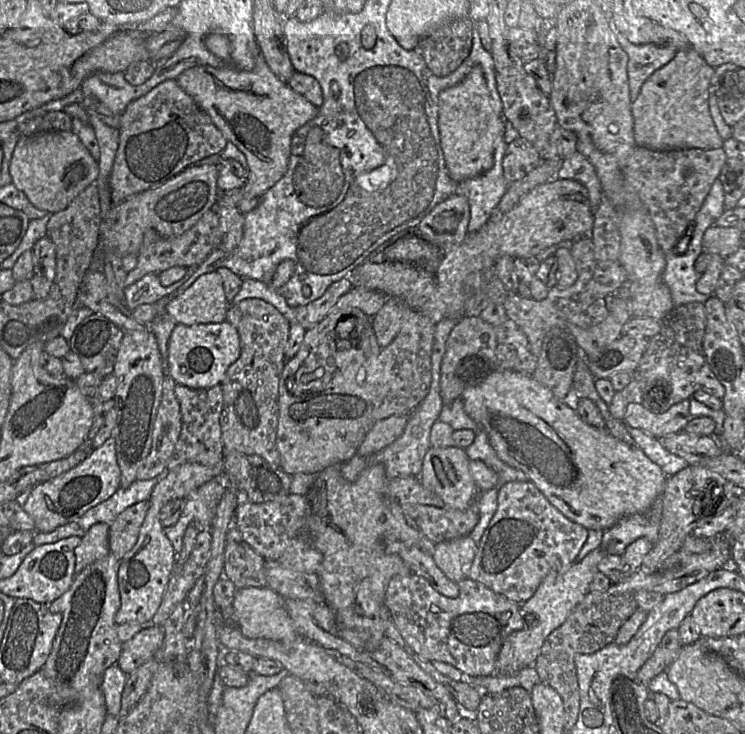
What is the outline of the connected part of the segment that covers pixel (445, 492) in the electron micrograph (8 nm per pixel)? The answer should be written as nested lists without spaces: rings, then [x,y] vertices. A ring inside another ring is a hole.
[[[430,448],[418,477],[424,487],[439,495],[451,508],[466,510],[471,506],[476,485],[463,448]]]

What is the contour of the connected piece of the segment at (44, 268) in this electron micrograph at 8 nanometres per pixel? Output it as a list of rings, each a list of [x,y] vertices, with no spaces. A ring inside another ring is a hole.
[[[48,236],[39,239],[31,249],[33,255],[33,300],[45,298],[52,287],[56,274],[55,245]]]

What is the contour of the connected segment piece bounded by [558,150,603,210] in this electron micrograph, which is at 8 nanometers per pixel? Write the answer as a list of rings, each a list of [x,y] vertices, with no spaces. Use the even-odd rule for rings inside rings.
[[[578,150],[563,160],[558,173],[560,179],[571,179],[581,183],[588,192],[592,209],[596,209],[603,198],[603,190],[595,167]]]

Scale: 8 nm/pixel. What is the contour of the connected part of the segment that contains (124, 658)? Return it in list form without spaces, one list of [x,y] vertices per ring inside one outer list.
[[[162,626],[143,627],[131,639],[122,643],[118,666],[126,674],[149,661],[162,645],[164,629]]]

